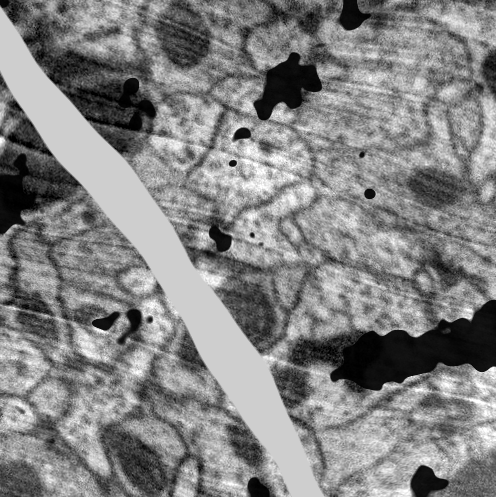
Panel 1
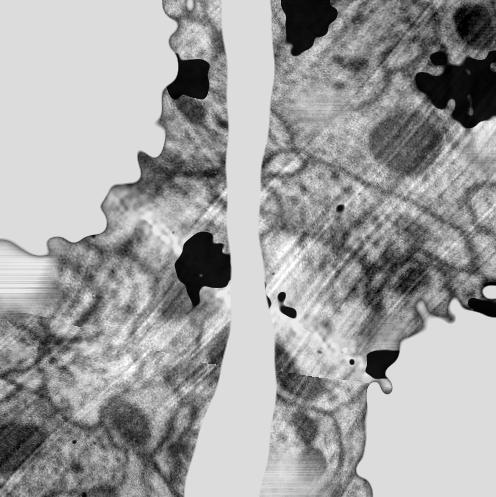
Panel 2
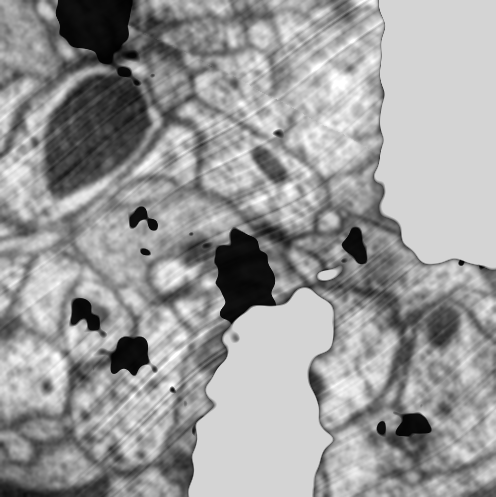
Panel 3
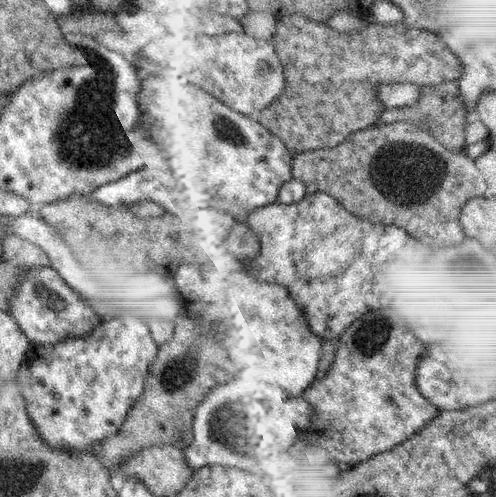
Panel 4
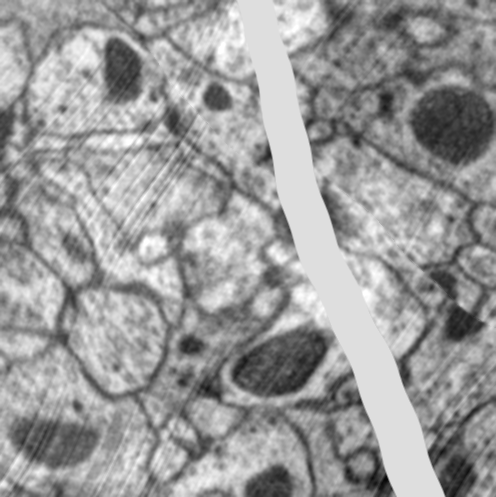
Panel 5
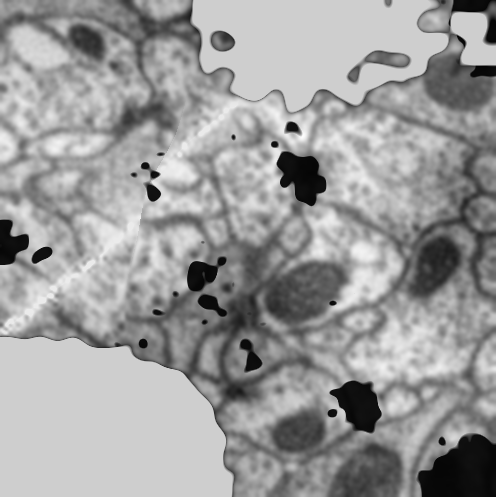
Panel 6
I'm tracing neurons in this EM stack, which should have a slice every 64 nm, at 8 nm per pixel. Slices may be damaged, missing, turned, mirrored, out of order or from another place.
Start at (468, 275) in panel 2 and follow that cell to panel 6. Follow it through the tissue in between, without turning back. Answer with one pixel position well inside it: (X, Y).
(486, 215)

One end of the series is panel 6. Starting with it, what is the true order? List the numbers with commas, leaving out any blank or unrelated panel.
6, 5, 4, 3, 2, 1

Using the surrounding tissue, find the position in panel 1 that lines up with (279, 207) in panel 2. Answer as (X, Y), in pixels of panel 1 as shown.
(306, 241)

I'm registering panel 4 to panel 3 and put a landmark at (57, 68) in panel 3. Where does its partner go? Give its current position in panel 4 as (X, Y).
(61, 64)

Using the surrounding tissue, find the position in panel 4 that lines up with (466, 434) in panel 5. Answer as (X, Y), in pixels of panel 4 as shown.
(377, 474)

